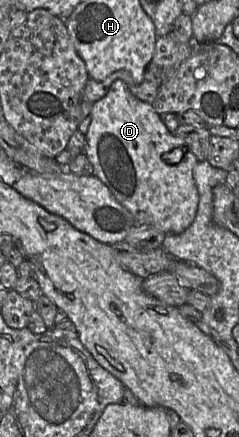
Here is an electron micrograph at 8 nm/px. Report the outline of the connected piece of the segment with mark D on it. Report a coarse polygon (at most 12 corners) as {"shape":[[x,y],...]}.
{"shape":[[121,79],[84,154],[136,225],[183,233],[199,160]]}

